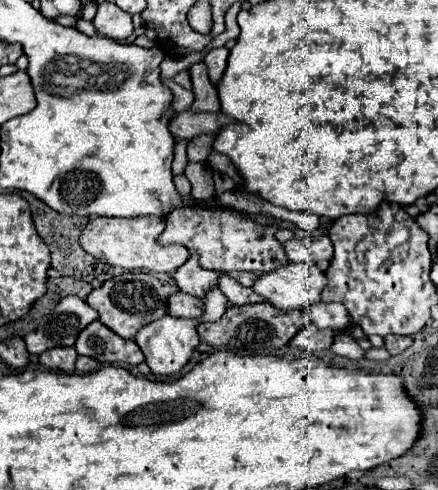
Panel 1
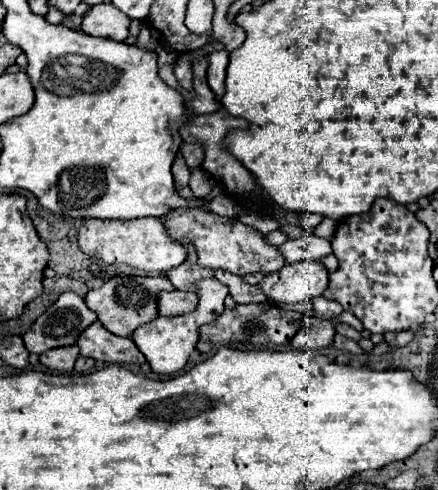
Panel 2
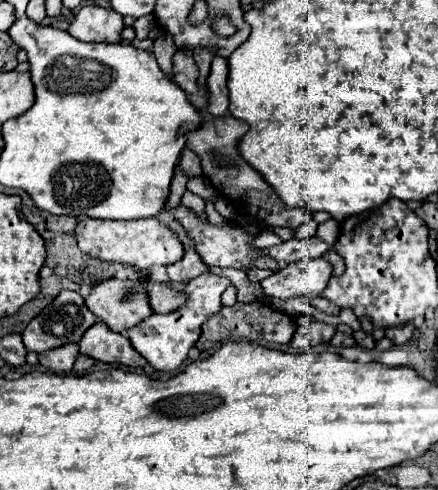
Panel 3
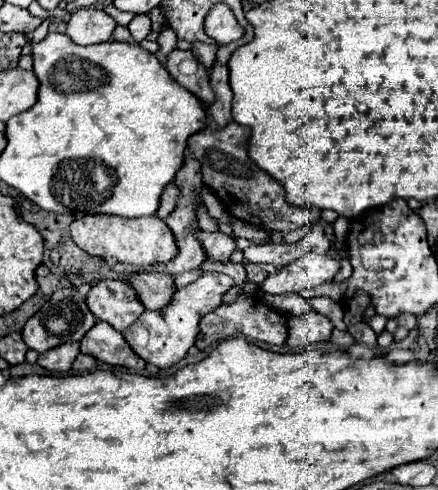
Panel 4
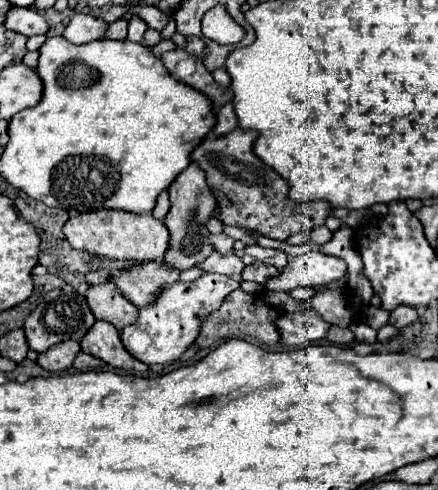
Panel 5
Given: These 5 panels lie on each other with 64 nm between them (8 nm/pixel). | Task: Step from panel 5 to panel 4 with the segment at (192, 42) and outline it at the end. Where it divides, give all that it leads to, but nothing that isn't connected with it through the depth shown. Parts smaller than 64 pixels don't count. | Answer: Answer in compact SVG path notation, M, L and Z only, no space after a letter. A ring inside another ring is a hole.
M192 44L192 54L206 70L210 70L216 60L216 48L212 48L212 44Z

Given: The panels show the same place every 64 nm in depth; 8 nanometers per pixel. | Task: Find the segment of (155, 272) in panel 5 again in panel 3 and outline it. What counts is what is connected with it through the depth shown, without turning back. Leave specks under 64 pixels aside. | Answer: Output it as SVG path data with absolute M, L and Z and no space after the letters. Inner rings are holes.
M148 282L148 294L152 300L154 312L158 312L158 314L174 312L174 310L182 308L188 300L188 296L176 296L176 292L172 288L168 288L166 284L160 284L160 282Z

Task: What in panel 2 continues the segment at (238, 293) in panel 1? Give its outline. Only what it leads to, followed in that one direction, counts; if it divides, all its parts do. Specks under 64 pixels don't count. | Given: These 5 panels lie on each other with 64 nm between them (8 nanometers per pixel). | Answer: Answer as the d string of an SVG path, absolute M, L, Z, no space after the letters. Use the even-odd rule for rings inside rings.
M216 270L216 278L228 288L228 292L236 300L236 304L250 304L250 302L264 302L266 300L266 296L260 292L258 286L244 284L242 278L236 274Z

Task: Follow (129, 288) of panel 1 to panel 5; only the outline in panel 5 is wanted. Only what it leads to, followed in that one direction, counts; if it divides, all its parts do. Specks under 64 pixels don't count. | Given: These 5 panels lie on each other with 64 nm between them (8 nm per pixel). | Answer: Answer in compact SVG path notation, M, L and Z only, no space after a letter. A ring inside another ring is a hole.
M114 282L94 284L86 294L88 306L96 320L106 320L122 330L128 324L134 324L138 318L138 306L134 306Z

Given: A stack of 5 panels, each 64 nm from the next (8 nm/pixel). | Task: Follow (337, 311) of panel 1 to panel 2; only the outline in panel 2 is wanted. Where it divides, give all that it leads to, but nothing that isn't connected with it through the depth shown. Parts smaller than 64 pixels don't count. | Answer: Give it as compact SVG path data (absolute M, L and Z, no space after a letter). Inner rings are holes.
M318 296L316 300L312 300L312 304L314 304L314 310L316 310L316 318L326 320L326 322L330 322L336 316L340 316L342 310L344 310L340 304L336 304L332 300L324 300L322 296Z

